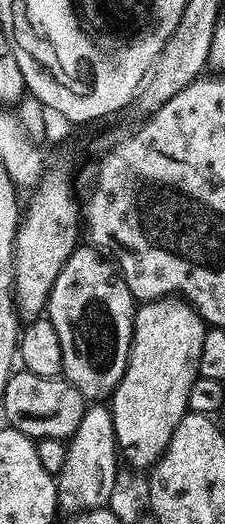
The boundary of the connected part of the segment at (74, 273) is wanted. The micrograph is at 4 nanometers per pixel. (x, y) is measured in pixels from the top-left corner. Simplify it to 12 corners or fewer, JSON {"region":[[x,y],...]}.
{"region":[[79,246],[49,291],[63,376],[112,397],[135,301],[98,249]]}

